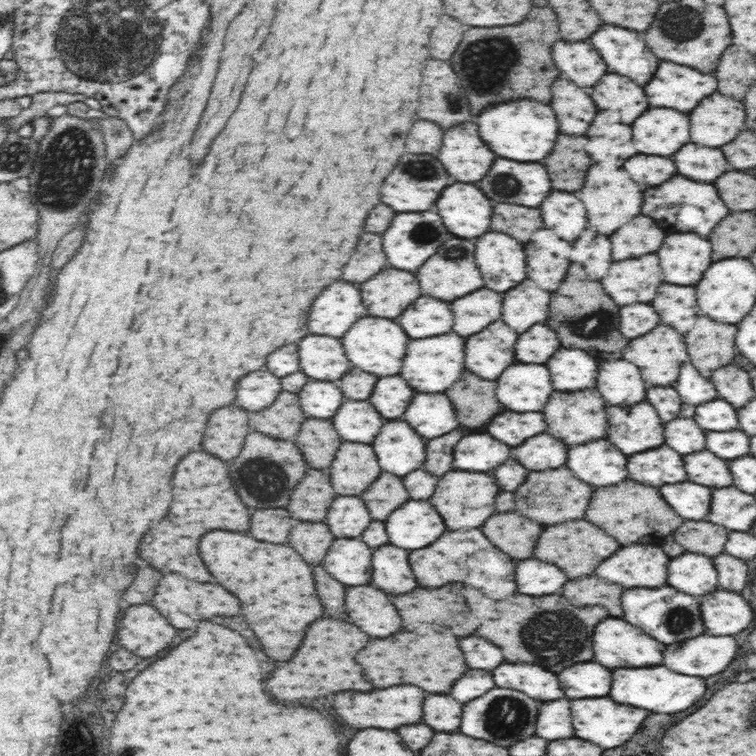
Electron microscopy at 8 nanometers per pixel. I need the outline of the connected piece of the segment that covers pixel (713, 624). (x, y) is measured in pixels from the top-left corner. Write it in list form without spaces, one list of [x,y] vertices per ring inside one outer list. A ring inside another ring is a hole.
[[[716,590],[708,596],[702,596],[700,606],[708,634],[734,636],[746,630],[754,620],[750,604],[736,592]]]

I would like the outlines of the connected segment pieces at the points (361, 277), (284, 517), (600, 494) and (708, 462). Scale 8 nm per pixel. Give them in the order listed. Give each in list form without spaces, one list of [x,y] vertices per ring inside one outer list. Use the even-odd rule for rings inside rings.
[[[364,234],[360,238],[358,252],[350,258],[348,266],[344,268],[344,280],[348,282],[364,282],[378,274],[386,262],[382,252],[382,236],[380,234]]]
[[[270,508],[270,510],[254,510],[252,512],[252,526],[250,534],[256,540],[272,542],[272,544],[284,544],[290,536],[290,530],[298,524],[298,520],[292,520],[290,514],[282,508]]]
[[[626,480],[620,486],[598,488],[586,510],[586,520],[604,528],[620,544],[640,544],[642,540],[658,542],[658,538],[670,536],[684,520],[664,502],[658,488],[642,486],[638,482]],[[644,522],[644,524],[640,524]]]
[[[696,452],[688,454],[684,458],[684,468],[688,472],[688,478],[696,484],[710,486],[710,488],[726,488],[732,486],[732,474],[726,462],[712,452]]]

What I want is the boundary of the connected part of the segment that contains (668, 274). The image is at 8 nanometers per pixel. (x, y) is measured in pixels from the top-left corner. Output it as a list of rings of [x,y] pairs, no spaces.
[[[672,234],[658,250],[664,280],[678,286],[694,286],[712,264],[712,246],[698,234]]]

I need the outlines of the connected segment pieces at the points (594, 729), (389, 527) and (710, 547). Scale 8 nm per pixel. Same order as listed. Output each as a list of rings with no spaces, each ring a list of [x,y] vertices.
[[[584,698],[584,700],[570,700],[570,708],[572,708],[572,722],[574,722],[574,730],[576,736],[582,740],[590,740],[602,748],[616,748],[622,746],[624,742],[628,742],[638,728],[642,726],[642,722],[650,716],[650,712],[640,710],[640,708],[632,708],[632,706],[622,706],[610,698]]]
[[[408,500],[384,522],[390,542],[406,550],[426,548],[446,532],[442,516],[424,500]]]
[[[684,522],[676,532],[674,538],[678,544],[682,544],[688,552],[718,556],[724,552],[728,530],[722,526],[716,526],[712,522]]]

